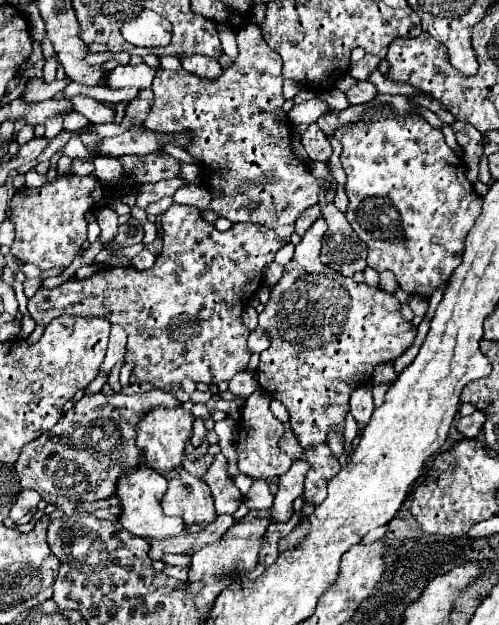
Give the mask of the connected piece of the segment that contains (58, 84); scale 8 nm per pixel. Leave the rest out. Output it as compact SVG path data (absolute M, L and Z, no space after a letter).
M27 78L27 86L23 92L23 98L27 102L41 102L47 98L53 98L57 92L61 92L67 84L71 82L71 78L65 80L55 80L51 84L45 84L41 78Z

